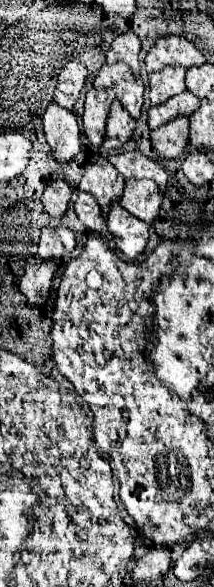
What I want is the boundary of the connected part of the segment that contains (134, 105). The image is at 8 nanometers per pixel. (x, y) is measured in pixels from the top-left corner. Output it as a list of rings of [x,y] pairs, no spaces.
[[[124,62],[104,64],[92,82],[96,88],[112,88],[120,104],[130,112],[132,118],[140,118],[144,102],[144,84],[140,76],[134,76]]]

